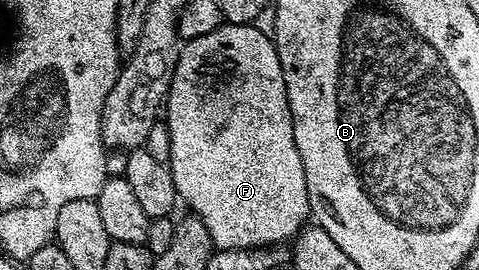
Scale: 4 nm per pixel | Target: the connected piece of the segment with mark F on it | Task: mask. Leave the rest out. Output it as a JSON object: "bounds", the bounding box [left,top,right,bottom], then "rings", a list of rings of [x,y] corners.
{"bounds":[163,22,311,249],"rings":[[[228,22],[221,25],[220,28],[211,30],[211,34],[203,34],[194,40],[184,41],[181,45],[181,53],[179,54],[179,62],[175,66],[175,74],[173,80],[169,84],[169,94],[165,98],[163,105],[163,123],[170,132],[170,156],[169,169],[171,170],[171,178],[175,178],[175,190],[182,205],[186,204],[188,211],[192,215],[197,216],[203,222],[203,226],[207,226],[207,234],[211,234],[214,249],[218,248],[268,248],[270,246],[281,246],[286,242],[292,241],[302,228],[306,227],[307,221],[311,216],[309,207],[309,195],[307,194],[307,174],[303,170],[303,158],[299,158],[299,146],[295,146],[295,130],[293,129],[293,119],[291,118],[291,106],[287,102],[287,86],[283,82],[283,66],[279,62],[279,54],[277,53],[277,45],[271,39],[268,31],[260,32],[257,26],[253,24],[230,24]]]}

